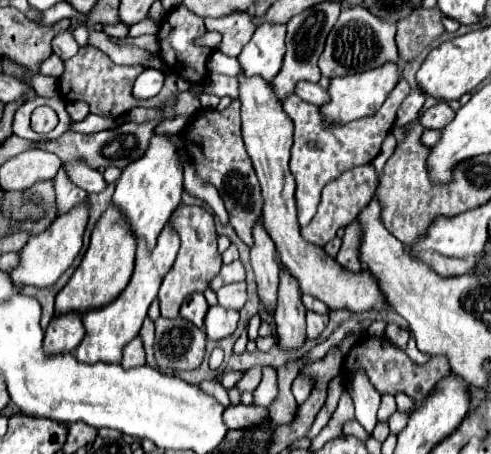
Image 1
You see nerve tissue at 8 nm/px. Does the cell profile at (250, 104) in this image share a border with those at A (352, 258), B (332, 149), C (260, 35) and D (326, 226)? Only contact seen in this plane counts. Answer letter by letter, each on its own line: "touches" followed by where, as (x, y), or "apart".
A: touches (347, 267)
B: touches (289, 162)
C: touches (257, 75)
D: touches (307, 240)

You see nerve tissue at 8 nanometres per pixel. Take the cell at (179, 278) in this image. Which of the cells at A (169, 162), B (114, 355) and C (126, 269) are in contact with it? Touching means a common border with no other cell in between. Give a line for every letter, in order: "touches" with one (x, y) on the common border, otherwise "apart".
A: touches (171, 213)
B: touches (175, 258)
C: apart

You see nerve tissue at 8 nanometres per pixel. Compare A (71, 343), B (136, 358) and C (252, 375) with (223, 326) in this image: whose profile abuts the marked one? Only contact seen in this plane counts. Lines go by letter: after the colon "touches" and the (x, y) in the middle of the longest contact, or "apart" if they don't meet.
A: apart
B: apart
C: apart

